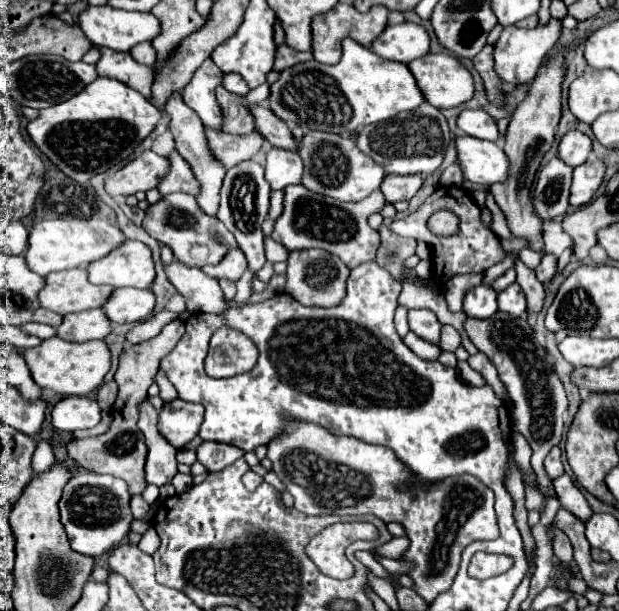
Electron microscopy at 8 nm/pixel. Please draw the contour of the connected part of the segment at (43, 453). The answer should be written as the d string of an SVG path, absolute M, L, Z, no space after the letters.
M39 440L39 444L37 444L37 450L35 450L35 454L33 454L33 462L31 462L31 466L33 466L33 472L35 472L35 474L49 472L53 464L55 464L53 448L51 448L47 442Z

